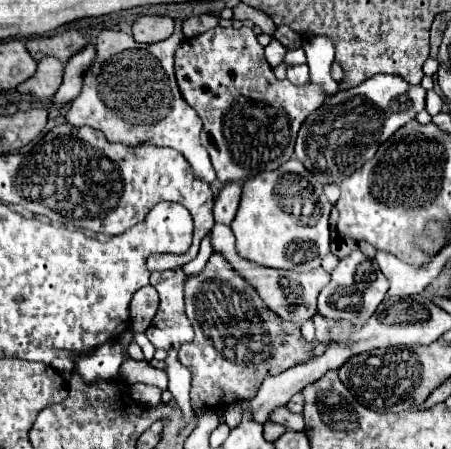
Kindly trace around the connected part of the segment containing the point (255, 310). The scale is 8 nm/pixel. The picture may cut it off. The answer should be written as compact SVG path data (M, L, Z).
M212 253L206 267L198 275L190 275L186 279L184 301L186 301L186 315L188 319L192 319L196 337L194 341L180 347L178 359L192 371L192 391L190 391L192 403L200 403L206 409L226 409L236 401L252 399L268 375L278 375L284 369L290 369L298 361L312 359L312 345L302 337L302 333L294 329L292 323L286 323L274 311L270 311L266 303L262 303L254 287L246 285L244 289L244 279L234 271L234 267L230 267L224 255Z

